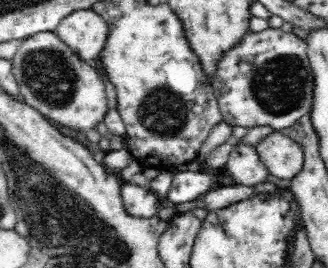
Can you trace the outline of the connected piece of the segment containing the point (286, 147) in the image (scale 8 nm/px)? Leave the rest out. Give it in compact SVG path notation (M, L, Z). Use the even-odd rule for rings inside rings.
M280 132L266 137L257 149L267 173L278 179L294 179L304 169L306 156L302 146Z

